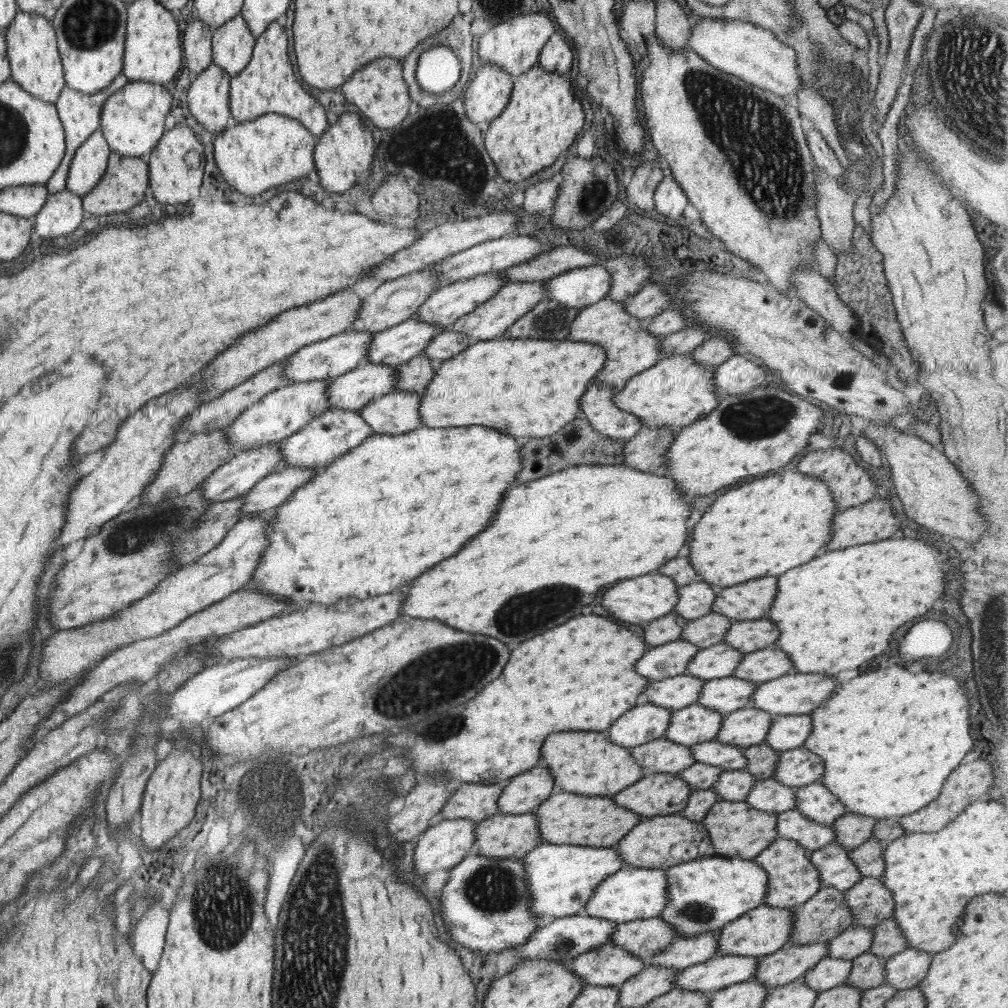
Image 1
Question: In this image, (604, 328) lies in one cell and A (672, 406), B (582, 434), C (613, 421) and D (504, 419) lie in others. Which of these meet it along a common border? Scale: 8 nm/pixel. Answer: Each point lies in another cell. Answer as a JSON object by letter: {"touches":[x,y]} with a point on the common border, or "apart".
{"A":{"touches":[635,374]},"B":"apart","C":{"touches":[603,383]},"D":{"touches":[596,345]}}

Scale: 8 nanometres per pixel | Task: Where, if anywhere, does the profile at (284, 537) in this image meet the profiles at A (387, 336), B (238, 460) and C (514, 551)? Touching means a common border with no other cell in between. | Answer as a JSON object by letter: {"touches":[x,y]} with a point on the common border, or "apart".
{"A":"apart","B":"apart","C":{"touches":[463,543]}}

